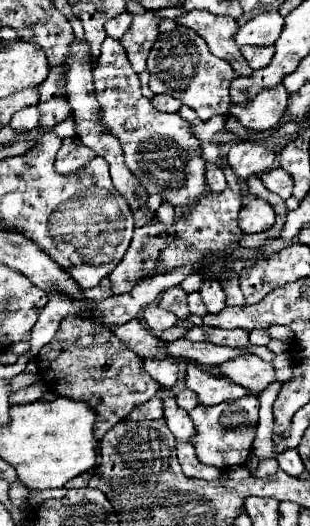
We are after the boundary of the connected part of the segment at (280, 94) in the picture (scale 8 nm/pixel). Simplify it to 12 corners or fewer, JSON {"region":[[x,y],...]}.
{"region":[[283,83],[259,91],[229,113],[245,127],[265,131],[287,111]]}

